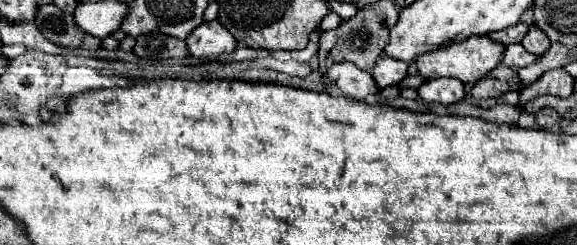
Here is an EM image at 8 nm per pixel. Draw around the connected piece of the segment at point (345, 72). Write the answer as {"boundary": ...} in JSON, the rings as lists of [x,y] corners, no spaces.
{"boundary":[[[335,64],[335,68],[327,70],[327,76],[337,82],[337,88],[343,96],[365,100],[371,94],[379,94],[379,86],[375,84],[373,76],[361,68],[355,68],[355,64]]]}

